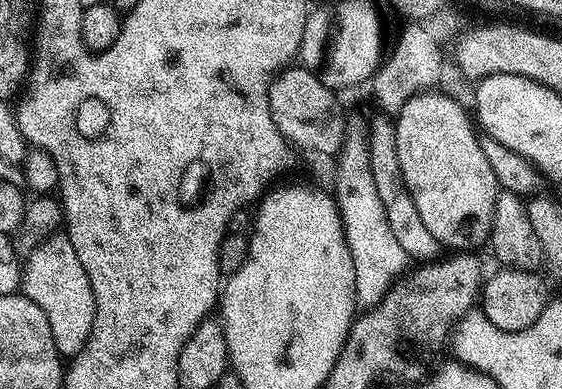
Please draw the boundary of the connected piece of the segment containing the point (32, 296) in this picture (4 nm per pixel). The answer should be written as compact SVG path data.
M58 233L43 246L28 252L23 275L23 294L47 313L57 352L63 357L72 357L85 350L95 325L95 293L87 269L83 269L83 261L79 261L69 238Z

